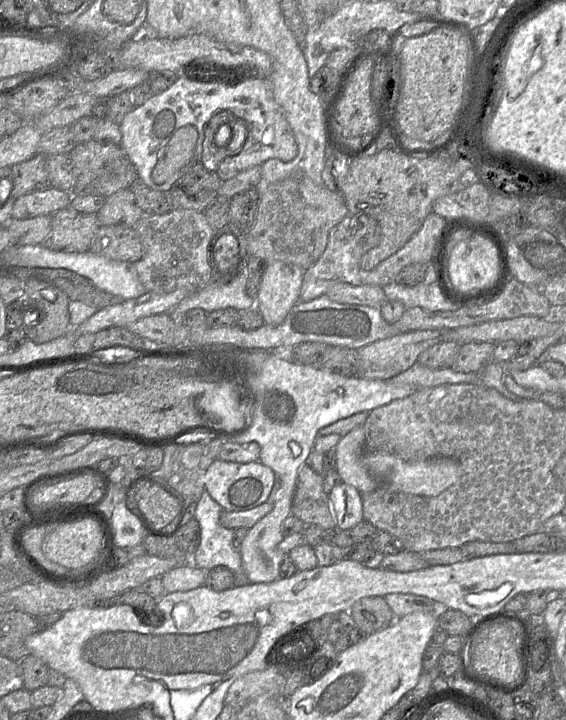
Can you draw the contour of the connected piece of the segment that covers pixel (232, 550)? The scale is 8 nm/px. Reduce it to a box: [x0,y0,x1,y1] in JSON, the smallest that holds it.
[189,489,249,587]

